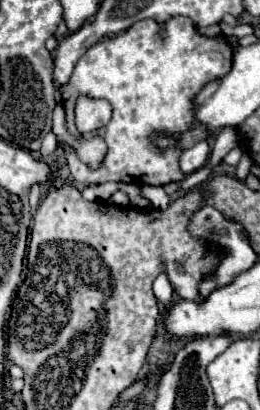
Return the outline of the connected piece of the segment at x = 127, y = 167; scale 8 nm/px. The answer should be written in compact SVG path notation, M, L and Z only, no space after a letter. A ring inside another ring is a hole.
M173 16L161 24L155 20L141 20L129 30L91 46L77 62L69 82L63 84L59 90L69 134L77 140L87 140L93 136L103 138L107 144L107 154L99 168L89 168L85 162L81 162L81 158L69 144L61 144L67 164L71 168L71 176L83 186L103 182L163 186L183 180L185 174L181 174L177 164L181 152L207 138L201 126L185 130L193 116L191 100L205 82L225 76L231 68L231 62L233 48L229 40L225 40L223 36L209 38L199 34L193 20L189 20L187 16ZM81 94L105 96L111 102L113 118L107 126L89 134L81 134L75 128L73 104ZM153 130L175 134L181 146L167 152L153 150L149 142L149 134Z

